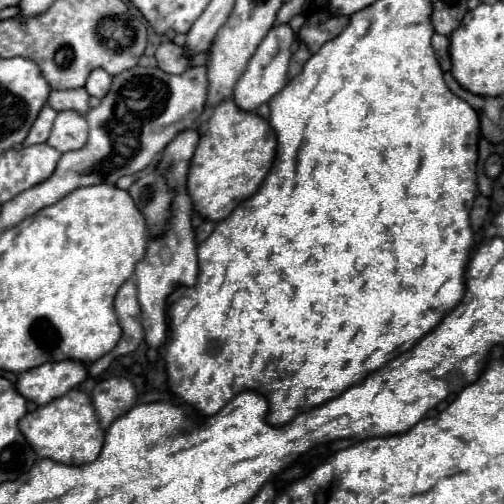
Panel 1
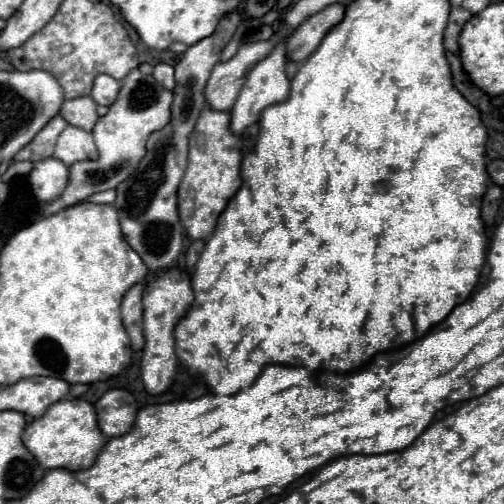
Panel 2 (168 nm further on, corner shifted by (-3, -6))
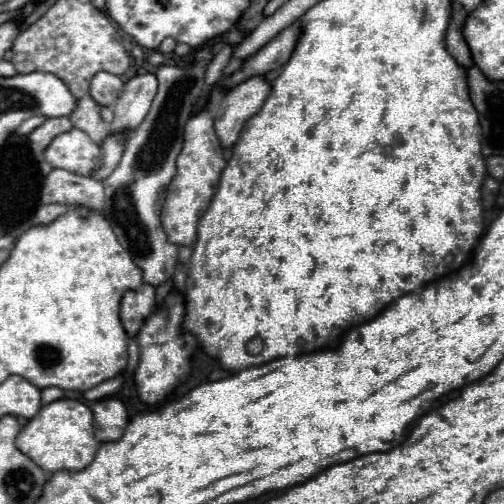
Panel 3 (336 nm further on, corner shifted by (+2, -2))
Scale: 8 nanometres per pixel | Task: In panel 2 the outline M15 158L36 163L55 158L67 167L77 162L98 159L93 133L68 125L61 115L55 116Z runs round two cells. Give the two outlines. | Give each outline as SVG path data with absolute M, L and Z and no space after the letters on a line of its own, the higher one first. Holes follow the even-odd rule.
M61 115L55 116L51 119L49 123L40 131L35 138L24 146L21 151L19 151L17 160L27 160L32 163L36 163L46 158L52 158L55 144L57 142L57 137L60 136L61 132L67 128L68 122L64 120Z
M68 125L57 137L53 158L67 167L77 162L98 159L98 148L95 145L93 133Z

